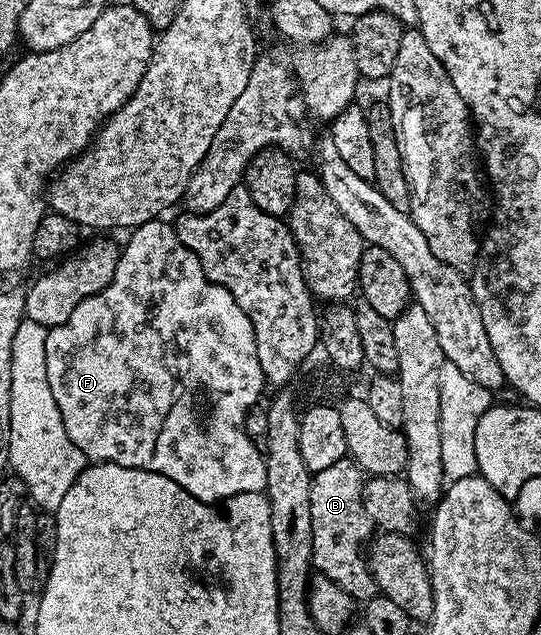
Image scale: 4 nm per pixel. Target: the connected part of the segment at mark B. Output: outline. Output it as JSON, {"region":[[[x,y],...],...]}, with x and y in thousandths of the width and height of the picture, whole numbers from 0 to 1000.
{"region":[[[647,720],[623,724],[610,737],[586,743],[575,754],[571,794],[579,813],[580,896],[616,913],[658,950],[677,951],[701,934],[689,913],[686,893],[675,877],[675,861],[689,841],[686,816],[671,798],[671,761],[675,748]]]}

